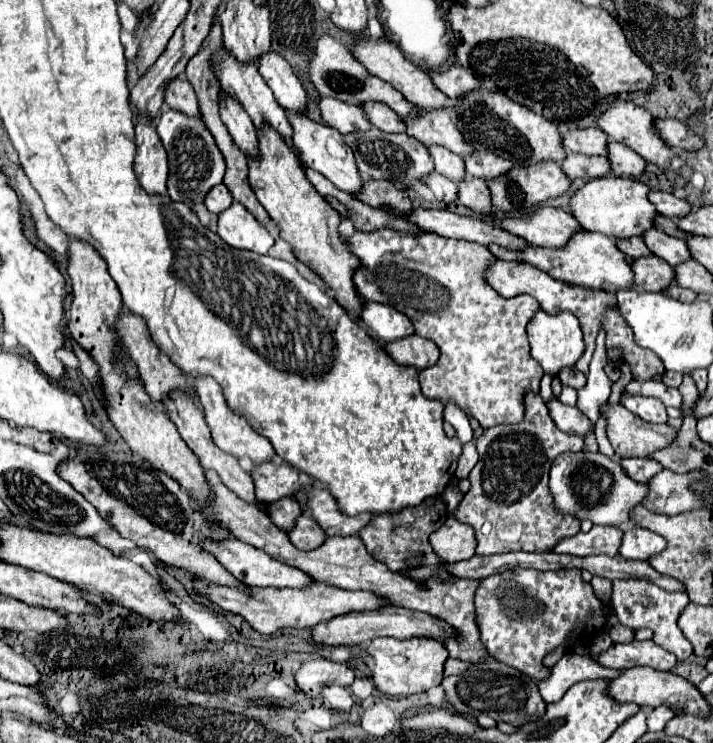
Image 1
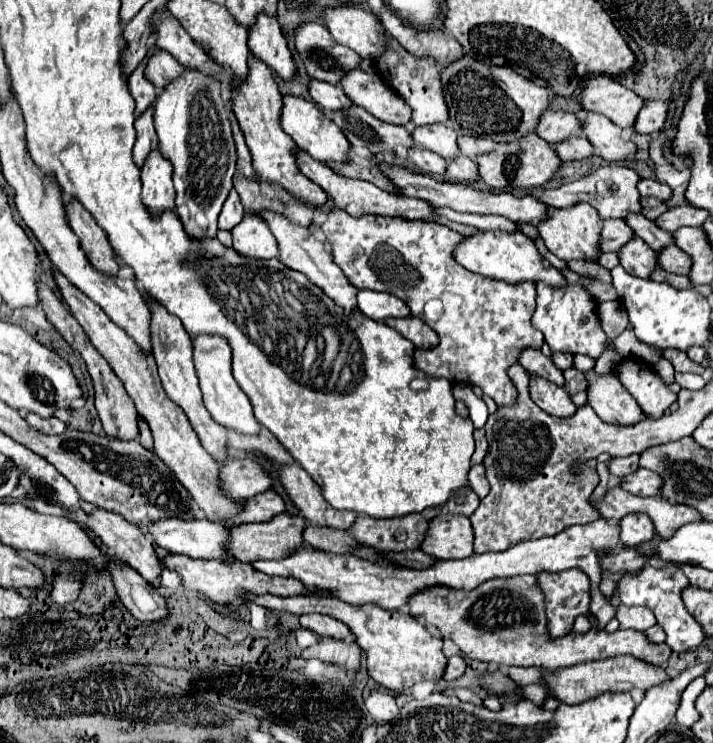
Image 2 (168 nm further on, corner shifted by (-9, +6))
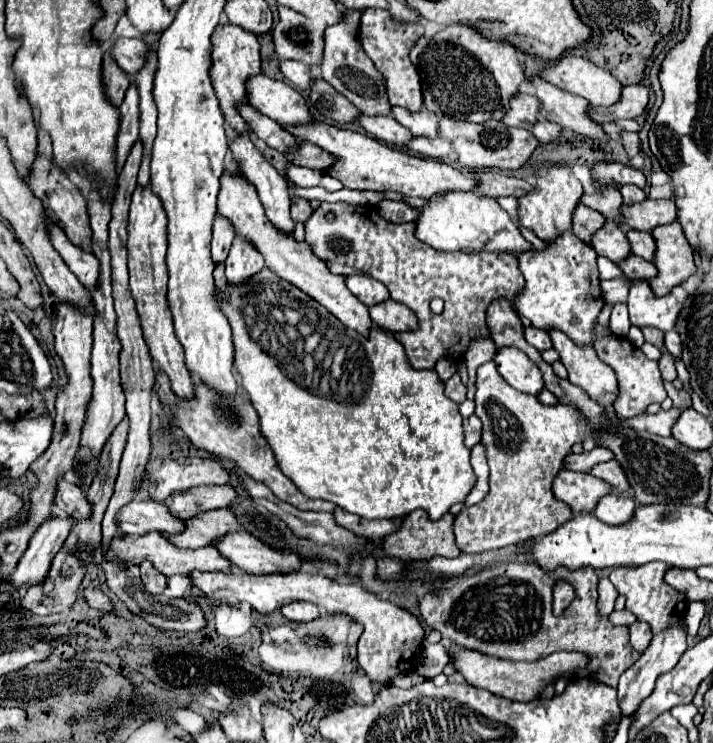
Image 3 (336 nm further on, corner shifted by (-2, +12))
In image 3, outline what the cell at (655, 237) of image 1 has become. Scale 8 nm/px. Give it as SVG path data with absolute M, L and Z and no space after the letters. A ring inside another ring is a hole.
M606 188L602 192L594 192L594 194L584 194L582 196L582 204L602 212L608 220L614 220L616 224L620 224L620 208L622 208L622 196L616 188Z

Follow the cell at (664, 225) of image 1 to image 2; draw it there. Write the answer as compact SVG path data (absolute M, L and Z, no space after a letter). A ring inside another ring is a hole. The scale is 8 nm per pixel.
M641 198L641 214L649 220L655 220L659 214L663 214L667 206L659 198Z

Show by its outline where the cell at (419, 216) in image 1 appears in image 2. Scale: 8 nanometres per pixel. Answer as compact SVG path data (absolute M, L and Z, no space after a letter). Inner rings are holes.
M295 150L297 154L297 166L299 170L303 170L303 174L313 180L315 184L319 184L333 200L335 200L335 206L347 210L349 214L379 214L379 216L399 216L399 218L405 218L405 220L423 220L427 216L435 216L431 212L431 206L423 200L417 200L417 198L407 198L407 196L401 196L401 194L389 194L377 186L373 186L371 182L365 182L365 180L353 180L353 178L343 178L339 174L335 174L331 168L327 168L325 164L313 160L307 152L303 150Z

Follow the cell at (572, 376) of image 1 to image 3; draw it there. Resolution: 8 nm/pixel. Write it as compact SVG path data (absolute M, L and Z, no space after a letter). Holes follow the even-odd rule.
M530 326L530 328L524 328L524 336L526 336L526 340L528 340L536 350L540 350L540 352L552 348L550 336L548 336L548 332L544 332L544 330L538 330L538 328L532 328L532 326Z

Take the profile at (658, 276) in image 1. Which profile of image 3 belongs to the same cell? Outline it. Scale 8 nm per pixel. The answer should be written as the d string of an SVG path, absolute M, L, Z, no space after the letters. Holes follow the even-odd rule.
M606 220L600 232L594 234L592 248L598 252L598 256L606 256L614 264L618 264L620 260L626 260L626 256L632 254L628 238L624 236L624 230L612 220Z

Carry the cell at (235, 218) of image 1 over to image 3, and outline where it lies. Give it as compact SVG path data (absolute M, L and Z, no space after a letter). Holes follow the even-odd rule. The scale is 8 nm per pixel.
M234 236L230 254L226 258L226 278L234 284L240 284L252 274L260 272L262 268L264 268L264 258L260 256L260 252L256 252L252 244L240 240L240 236Z

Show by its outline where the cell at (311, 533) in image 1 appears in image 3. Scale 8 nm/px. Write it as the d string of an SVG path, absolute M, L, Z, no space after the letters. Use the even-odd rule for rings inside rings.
M220 508L198 514L192 520L186 520L186 530L182 534L174 536L164 534L164 536L180 548L202 548L210 546L212 540L220 540L224 532L236 532L236 530L242 530L240 518L232 510Z

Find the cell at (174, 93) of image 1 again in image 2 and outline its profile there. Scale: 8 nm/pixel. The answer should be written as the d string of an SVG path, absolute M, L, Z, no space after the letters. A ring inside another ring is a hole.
M157 50L147 58L145 64L145 78L161 90L171 78L177 78L183 72L183 66L165 50Z

